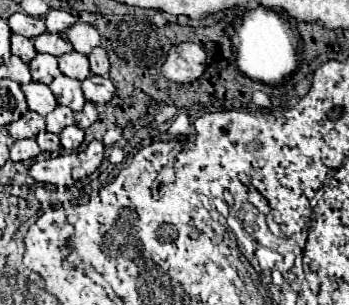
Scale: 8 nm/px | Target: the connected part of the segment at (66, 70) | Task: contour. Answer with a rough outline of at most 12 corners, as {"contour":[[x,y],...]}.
{"contour":[[73,51],[59,57],[59,71],[83,81],[91,75],[85,55]]}

